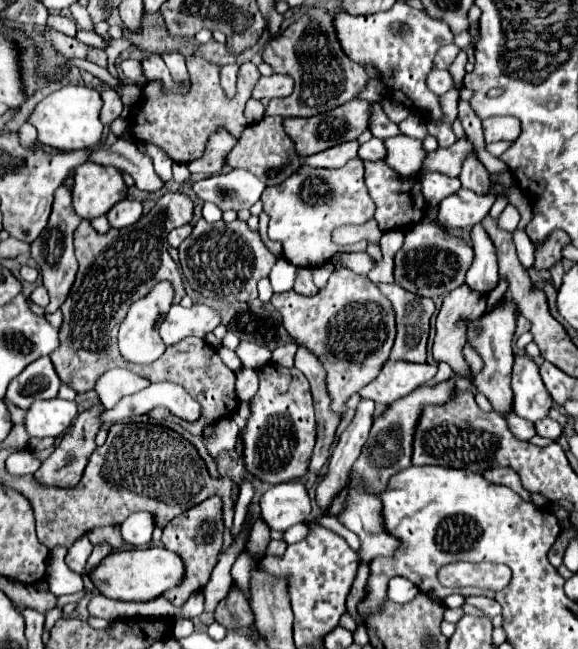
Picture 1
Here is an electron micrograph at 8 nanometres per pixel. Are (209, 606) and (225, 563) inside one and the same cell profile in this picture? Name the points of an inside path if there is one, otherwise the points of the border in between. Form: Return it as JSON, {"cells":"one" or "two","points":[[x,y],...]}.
{"cells":"one","points":[[215,585]]}

